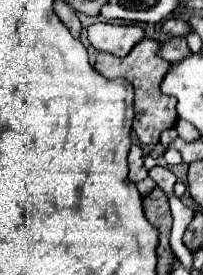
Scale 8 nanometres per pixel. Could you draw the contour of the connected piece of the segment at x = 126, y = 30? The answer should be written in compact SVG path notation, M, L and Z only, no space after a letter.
M93 24L89 26L87 36L97 50L113 56L127 56L129 50L145 38L145 32L137 24Z

